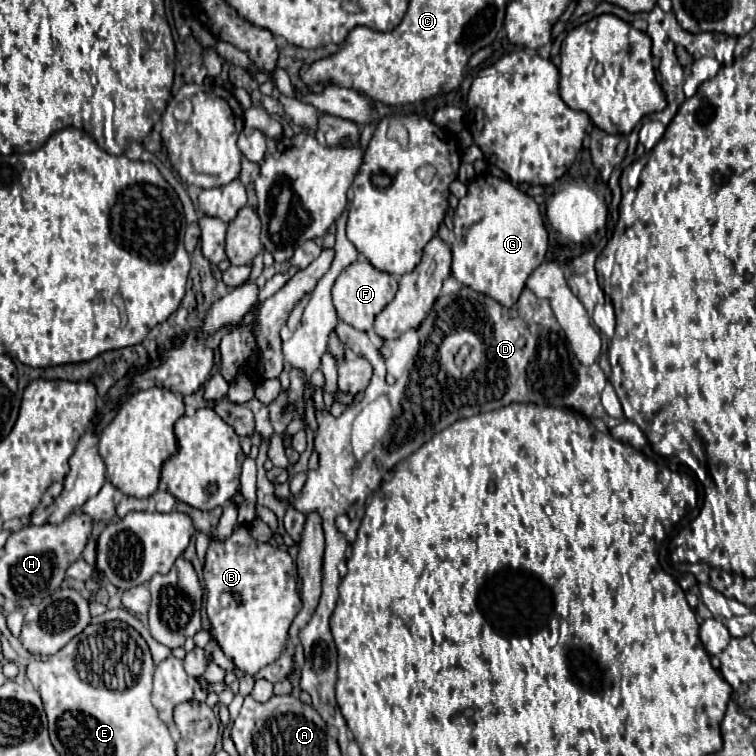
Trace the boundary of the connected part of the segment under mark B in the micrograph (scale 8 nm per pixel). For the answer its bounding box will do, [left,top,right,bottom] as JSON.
[203,524,301,676]

